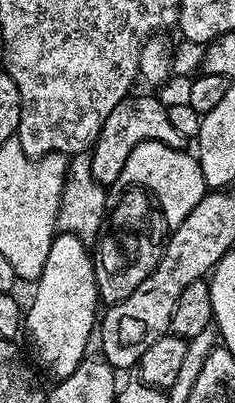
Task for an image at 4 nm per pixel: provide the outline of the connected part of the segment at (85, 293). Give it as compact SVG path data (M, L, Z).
M59 232L49 249L48 257L44 262L43 273L33 286L34 298L24 309L24 333L30 336L30 345L34 348L33 360L38 360L37 368L47 373L53 379L61 379L72 375L78 364L87 356L86 348L90 345L90 336L95 336L96 322L100 317L100 302L96 287L96 271L94 259L84 240L74 233Z

